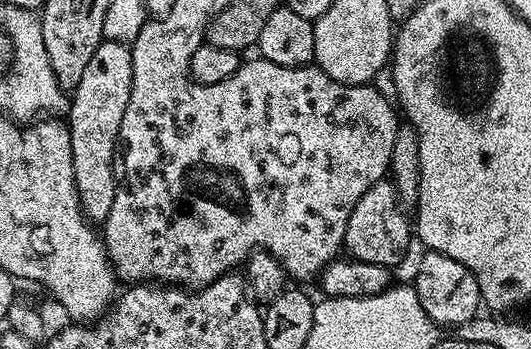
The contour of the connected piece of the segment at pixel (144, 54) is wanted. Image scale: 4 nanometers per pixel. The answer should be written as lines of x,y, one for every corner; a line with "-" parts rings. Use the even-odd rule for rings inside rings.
175,27
175,31
167,31
167,39
163,39
163,43
143,43
142,33
137,33
137,37
129,44
133,61
133,85
129,93
129,105
125,105
125,117
121,117
119,130
121,174
117,179
113,209
109,209
109,217
101,224
103,246
107,248
107,256
111,258
116,276
120,280
128,279
126,282
131,285
147,285
154,281
159,285
198,289
208,287
221,276
234,272
238,263
239,266
246,264
247,258
254,251
262,249
279,259
279,264
292,280
314,280
319,272
340,254
349,217
357,201
361,201
361,193
384,182
385,176
390,172
393,141
397,141
397,129
401,125
400,116
392,100
386,99
372,85
358,87
333,81
320,67
314,65
274,65
262,57
249,64
242,64
237,73
233,73
225,81
217,82
214,87
194,81
171,83
167,75
179,75
175,67
167,71
167,47
171,47
171,35
179,35
183,43
191,43
191,35
199,35
199,31

